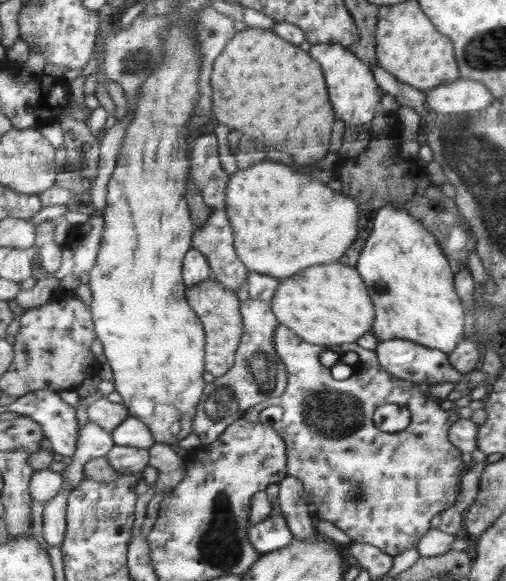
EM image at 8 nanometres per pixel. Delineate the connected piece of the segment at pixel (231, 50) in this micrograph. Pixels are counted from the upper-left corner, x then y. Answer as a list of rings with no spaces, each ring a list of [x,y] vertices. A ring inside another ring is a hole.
[[[248,27],[238,31],[225,47],[224,53],[214,61],[211,82],[214,84],[214,116],[220,124],[228,124],[230,128],[240,130],[254,138],[260,138],[264,134],[274,136],[274,130],[276,130],[278,142],[282,142],[286,134],[288,138],[292,136],[292,142],[290,142],[292,156],[296,150],[298,164],[312,164],[322,160],[328,154],[334,114],[328,102],[322,68],[312,56],[308,56],[304,50],[300,50],[293,43],[280,38],[272,29]],[[294,136],[300,136],[300,144],[296,146],[294,146]]]

